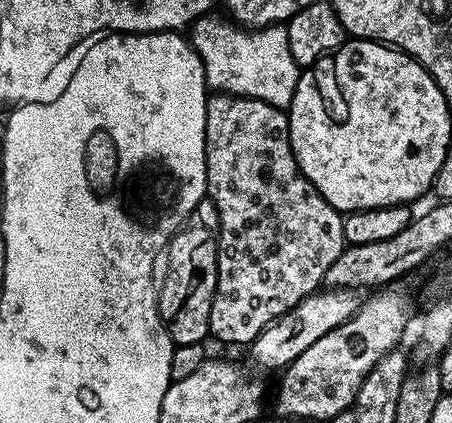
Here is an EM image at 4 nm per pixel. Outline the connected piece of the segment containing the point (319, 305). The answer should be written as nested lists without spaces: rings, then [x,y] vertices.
[[[325,288],[316,294],[309,294],[298,306],[275,319],[248,347],[247,353],[253,357],[255,365],[262,366],[265,370],[280,371],[303,356],[303,352],[307,352],[307,348],[315,344],[315,340],[327,336],[331,328],[339,328],[339,324],[343,324],[356,312],[358,305],[358,295],[352,290]]]

